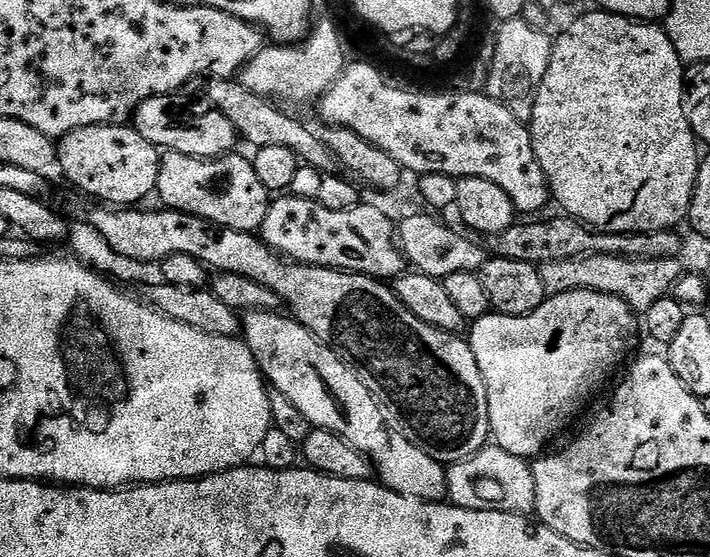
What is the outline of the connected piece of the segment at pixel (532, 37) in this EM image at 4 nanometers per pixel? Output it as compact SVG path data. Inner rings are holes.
M521 17L503 21L498 27L500 27L498 34L494 36L496 56L494 56L486 92L510 109L520 121L529 123L542 78L546 76L546 70L549 69L554 42L546 33L532 30Z

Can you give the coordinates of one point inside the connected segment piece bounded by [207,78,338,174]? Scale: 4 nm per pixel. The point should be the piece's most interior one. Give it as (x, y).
(257, 121)

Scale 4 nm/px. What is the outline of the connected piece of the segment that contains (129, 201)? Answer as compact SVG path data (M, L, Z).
M99 124L86 126L82 130L74 130L66 134L58 144L58 168L64 171L64 176L80 192L93 196L96 202L103 202L108 206L136 206L139 200L156 192L156 183L160 173L162 159L161 149L155 148L142 134L138 134L135 127L123 124Z

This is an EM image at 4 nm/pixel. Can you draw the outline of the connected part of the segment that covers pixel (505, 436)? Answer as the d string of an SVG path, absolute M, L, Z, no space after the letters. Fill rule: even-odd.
M579 288L573 292L549 295L544 304L538 306L538 310L534 310L529 316L489 314L475 321L471 328L470 343L474 358L478 358L478 370L482 370L482 378L486 382L491 439L495 447L510 454L536 458L583 410L584 403L595 394L596 387L606 383L608 375L620 363L625 363L624 355L631 350L632 343L636 340L638 316L622 298Z

